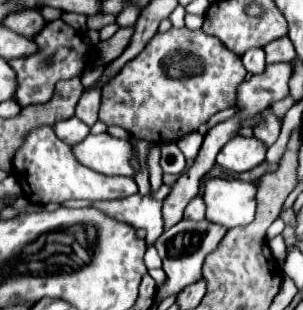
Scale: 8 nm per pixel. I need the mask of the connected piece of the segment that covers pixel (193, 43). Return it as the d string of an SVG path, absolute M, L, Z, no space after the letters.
M170 28L164 34L156 34L148 46L124 66L112 82L102 88L100 120L104 124L122 126L128 134L144 138L156 144L168 142L164 138L182 138L194 132L202 122L224 108L234 106L236 86L246 78L246 68L240 62L240 56L232 54L216 36L204 34L204 30L176 30Z

